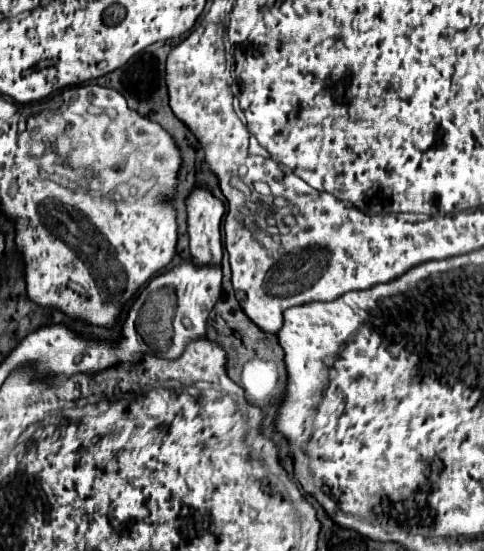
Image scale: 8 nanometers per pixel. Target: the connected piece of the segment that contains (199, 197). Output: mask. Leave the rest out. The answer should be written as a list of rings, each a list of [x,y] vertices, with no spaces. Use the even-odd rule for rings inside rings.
[[[194,187],[186,199],[188,211],[188,235],[190,235],[190,255],[194,263],[220,263],[222,243],[220,243],[220,219],[224,215],[224,205],[210,189]]]

